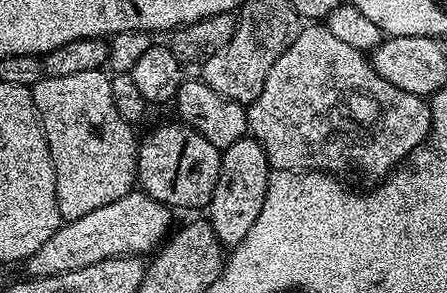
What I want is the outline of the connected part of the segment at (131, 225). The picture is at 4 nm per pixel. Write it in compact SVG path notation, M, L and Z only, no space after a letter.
M135 189L113 203L96 207L96 211L91 211L89 215L80 215L80 219L59 225L52 239L29 257L24 268L30 277L47 277L76 271L104 259L149 254L161 246L171 232L172 216L169 206Z

